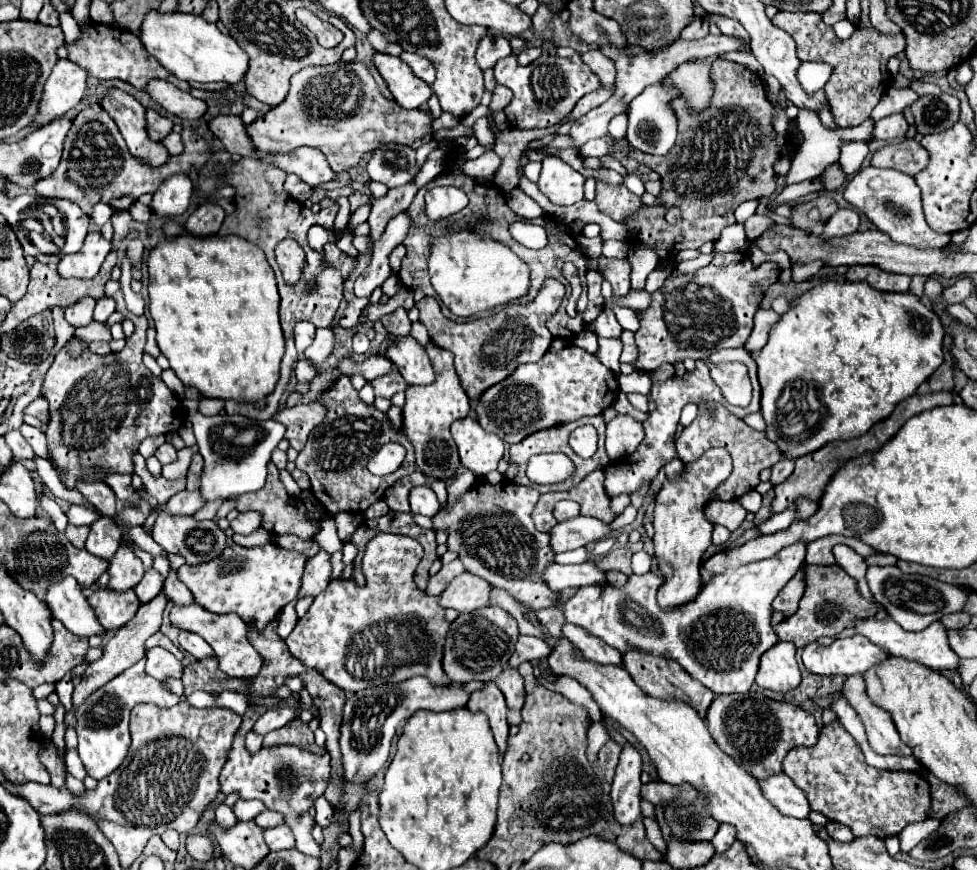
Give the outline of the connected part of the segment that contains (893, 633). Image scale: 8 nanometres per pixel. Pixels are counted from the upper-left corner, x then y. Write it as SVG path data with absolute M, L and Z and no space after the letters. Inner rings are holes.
M890 617L878 621L878 619L864 619L864 621L856 621L854 627L846 629L840 633L840 637L850 637L850 635L864 635L870 641L874 641L876 645L888 649L894 657L904 657L908 661L916 661L920 665L926 665L930 669L956 669L960 657L950 649L948 645L948 635L946 635L946 627L942 625L942 621L936 621L932 625L928 625L922 631L906 631L902 629L896 621L892 621Z

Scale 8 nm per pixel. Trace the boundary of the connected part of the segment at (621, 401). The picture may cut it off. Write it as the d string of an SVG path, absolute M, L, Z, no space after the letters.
M618 393L614 407L616 407L616 411L618 411L620 415L630 415L630 417L634 417L636 421L646 421L646 417L648 417L646 413L638 411L636 407L632 407L632 403L628 401L628 397L626 397L624 393Z

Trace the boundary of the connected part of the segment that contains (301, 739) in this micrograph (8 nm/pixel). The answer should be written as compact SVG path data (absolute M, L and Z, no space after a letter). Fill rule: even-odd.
M294 719L292 723L288 723L286 727L282 729L276 729L272 733L268 733L264 737L264 747L270 747L270 745L296 745L296 747L302 747L314 755L324 755L326 749L324 747L318 747L314 743L314 733L308 729L308 723L300 721L300 719Z

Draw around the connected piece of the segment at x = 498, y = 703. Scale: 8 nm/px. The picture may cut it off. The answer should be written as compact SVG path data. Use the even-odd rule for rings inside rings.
M486 683L486 687L482 691L472 693L472 697L468 701L468 709L472 713L476 713L476 711L486 713L494 739L496 739L496 745L502 755L508 747L508 721L506 721L508 707L506 707L502 691L494 683Z

